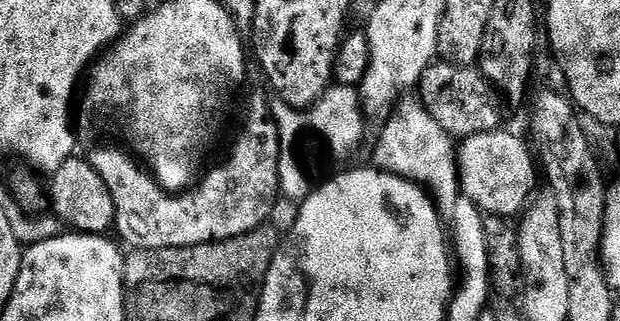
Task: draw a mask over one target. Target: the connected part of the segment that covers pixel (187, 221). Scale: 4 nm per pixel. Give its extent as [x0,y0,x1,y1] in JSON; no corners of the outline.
[89,92,281,249]

